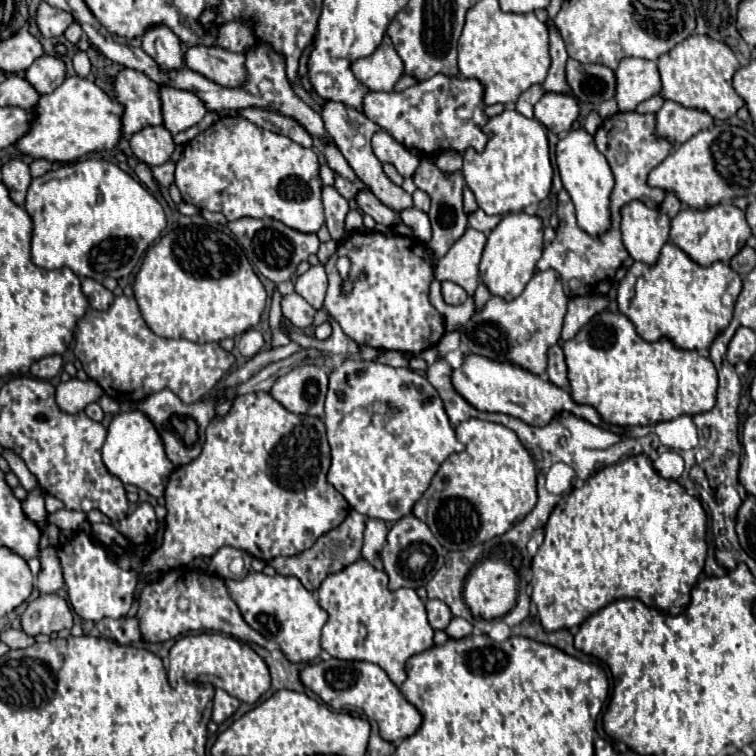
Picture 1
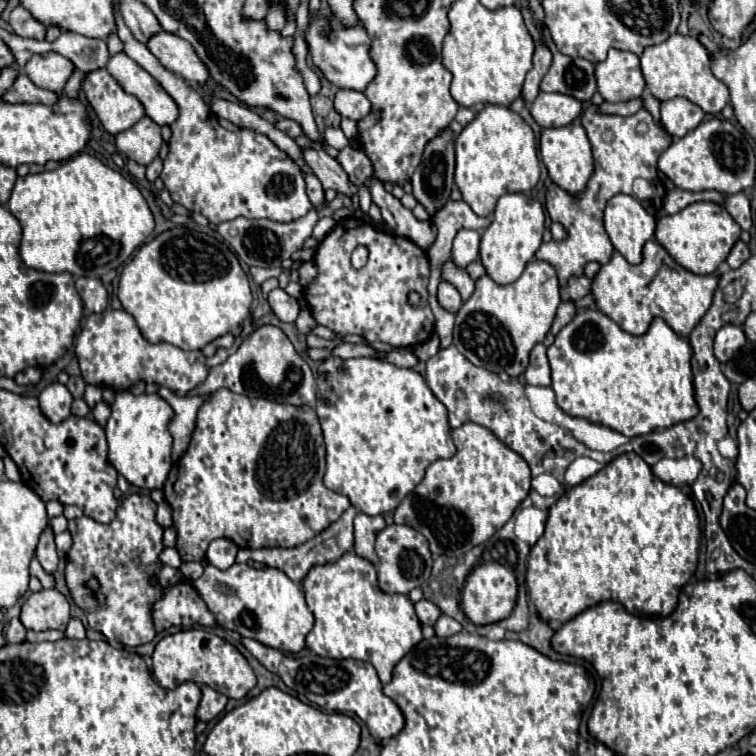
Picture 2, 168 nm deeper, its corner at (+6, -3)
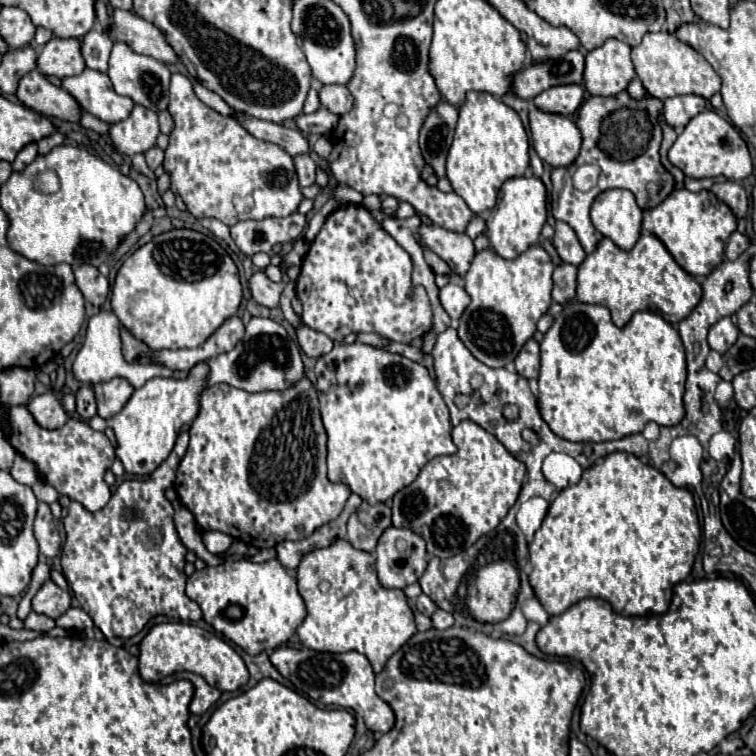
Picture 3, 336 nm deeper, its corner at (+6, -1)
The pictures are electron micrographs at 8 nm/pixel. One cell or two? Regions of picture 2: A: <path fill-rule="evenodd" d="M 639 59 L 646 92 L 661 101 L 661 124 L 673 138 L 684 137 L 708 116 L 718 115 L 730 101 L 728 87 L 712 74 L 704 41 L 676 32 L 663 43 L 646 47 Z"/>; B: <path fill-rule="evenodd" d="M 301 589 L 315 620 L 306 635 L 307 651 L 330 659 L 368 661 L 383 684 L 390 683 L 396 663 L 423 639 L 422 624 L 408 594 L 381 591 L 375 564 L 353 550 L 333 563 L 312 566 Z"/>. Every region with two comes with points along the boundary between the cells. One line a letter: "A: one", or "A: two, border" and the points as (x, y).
A: two, border (661, 102), (676, 96), (683, 96), (697, 104), (708, 115)
B: one

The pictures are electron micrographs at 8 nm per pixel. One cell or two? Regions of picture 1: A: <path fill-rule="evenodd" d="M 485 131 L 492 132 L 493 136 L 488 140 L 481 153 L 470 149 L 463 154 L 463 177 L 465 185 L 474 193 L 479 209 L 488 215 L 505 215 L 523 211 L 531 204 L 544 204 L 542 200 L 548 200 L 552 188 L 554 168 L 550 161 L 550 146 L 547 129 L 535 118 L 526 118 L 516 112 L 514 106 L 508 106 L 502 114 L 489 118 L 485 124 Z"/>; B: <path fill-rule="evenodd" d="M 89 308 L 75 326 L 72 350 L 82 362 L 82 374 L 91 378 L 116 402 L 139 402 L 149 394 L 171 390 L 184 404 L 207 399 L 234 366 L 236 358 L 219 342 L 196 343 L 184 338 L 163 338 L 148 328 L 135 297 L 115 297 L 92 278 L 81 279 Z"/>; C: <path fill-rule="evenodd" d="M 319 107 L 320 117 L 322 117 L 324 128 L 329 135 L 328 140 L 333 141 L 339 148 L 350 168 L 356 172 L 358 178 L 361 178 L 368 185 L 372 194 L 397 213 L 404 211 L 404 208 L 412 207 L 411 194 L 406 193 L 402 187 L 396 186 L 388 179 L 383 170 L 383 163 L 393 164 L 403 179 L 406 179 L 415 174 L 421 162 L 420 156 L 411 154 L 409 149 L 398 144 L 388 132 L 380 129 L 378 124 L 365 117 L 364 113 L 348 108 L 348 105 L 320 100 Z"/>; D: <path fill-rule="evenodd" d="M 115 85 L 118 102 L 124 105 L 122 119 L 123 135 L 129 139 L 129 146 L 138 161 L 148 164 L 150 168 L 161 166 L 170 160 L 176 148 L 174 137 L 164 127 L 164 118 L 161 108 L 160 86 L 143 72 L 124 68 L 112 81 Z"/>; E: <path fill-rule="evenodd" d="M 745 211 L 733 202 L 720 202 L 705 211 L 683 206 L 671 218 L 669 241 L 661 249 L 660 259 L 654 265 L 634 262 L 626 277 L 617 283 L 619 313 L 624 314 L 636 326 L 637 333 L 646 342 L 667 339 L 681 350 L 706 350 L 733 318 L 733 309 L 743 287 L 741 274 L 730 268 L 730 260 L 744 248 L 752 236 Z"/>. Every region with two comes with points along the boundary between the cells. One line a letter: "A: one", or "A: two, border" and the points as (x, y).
A: one
B: two, border (115, 297), (106, 309), (101, 310), (89, 307)
C: two, border (379, 129), (371, 136), (370, 145), (373, 153), (383, 162)
D: two, border (163, 125), (147, 125), (128, 138)
E: two, border (669, 241), (671, 240), (701, 265), (710, 265), (714, 261), (724, 261), (728, 264)

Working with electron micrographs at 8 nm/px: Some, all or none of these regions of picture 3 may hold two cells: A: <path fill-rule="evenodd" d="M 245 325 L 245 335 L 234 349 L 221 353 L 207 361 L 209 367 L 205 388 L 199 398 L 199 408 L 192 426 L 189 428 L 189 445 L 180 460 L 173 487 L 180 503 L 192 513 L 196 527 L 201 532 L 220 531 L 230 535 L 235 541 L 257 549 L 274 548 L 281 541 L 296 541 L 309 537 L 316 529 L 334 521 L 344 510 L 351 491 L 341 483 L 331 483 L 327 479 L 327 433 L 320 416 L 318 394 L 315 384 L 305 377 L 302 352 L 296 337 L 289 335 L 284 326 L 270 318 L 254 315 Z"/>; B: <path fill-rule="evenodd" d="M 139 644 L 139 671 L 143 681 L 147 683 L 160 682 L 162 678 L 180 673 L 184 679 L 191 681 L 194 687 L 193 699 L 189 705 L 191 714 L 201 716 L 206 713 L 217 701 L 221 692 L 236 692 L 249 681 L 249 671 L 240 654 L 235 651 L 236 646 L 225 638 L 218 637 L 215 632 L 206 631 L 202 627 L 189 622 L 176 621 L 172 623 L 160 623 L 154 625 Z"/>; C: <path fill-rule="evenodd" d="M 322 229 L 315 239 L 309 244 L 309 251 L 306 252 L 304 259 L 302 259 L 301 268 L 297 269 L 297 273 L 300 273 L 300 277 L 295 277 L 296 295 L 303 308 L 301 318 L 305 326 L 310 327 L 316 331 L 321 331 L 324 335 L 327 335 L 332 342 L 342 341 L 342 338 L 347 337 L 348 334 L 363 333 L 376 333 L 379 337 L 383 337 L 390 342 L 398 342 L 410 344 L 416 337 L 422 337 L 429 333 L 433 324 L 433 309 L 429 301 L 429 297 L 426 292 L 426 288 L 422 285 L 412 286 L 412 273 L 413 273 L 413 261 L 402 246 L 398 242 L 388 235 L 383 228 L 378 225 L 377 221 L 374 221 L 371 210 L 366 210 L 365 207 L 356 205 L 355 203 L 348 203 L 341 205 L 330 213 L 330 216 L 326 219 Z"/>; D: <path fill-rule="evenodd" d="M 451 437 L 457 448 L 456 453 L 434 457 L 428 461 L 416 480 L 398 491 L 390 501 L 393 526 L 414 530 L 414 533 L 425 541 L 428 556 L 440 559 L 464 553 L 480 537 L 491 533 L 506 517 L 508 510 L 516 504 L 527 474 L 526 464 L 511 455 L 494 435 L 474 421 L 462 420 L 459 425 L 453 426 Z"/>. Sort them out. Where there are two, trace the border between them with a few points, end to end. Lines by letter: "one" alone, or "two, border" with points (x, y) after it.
A: two, border (305, 378), (280, 391), (248, 392), (226, 382), (213, 384), (205, 388)
B: two, border (179, 672), (196, 672), (210, 685), (215, 686), (221, 691)
C: one
D: one

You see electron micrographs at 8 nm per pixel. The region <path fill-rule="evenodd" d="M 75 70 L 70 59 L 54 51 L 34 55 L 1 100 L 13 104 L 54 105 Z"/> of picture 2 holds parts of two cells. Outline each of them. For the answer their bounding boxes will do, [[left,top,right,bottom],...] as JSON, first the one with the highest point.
[[22,51,76,94],[2,72,59,105]]

